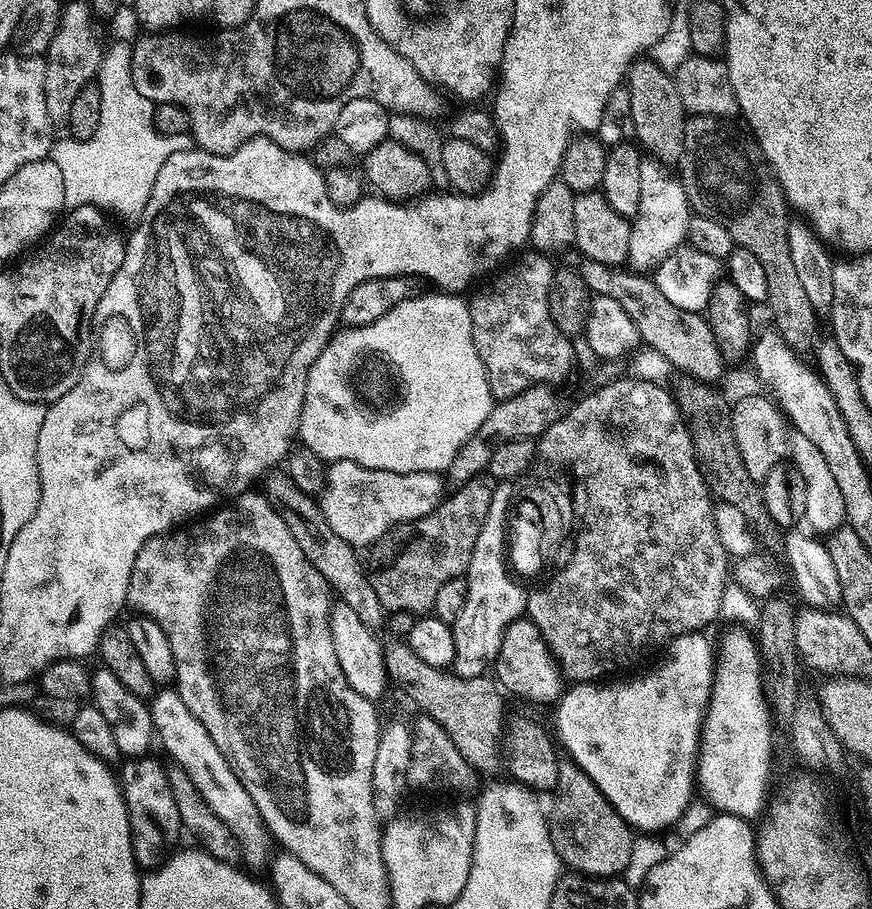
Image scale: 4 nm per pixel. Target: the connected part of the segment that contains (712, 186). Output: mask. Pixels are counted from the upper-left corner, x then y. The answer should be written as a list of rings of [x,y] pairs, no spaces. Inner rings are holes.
[[[689,115],[685,119],[678,161],[679,182],[695,215],[714,218],[714,222],[726,226],[733,245],[750,250],[762,262],[768,291],[766,304],[772,307],[775,331],[798,354],[811,353],[818,312],[810,298],[806,298],[806,289],[790,258],[790,205],[759,144],[751,135],[743,136],[732,126],[717,116]]]

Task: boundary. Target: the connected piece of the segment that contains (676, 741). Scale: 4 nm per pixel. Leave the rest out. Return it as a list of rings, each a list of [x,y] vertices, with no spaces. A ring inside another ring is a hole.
[[[703,631],[687,632],[678,638],[674,638],[672,643],[667,645],[666,651],[663,653],[663,655],[665,654],[664,661],[662,661],[661,664],[657,666],[657,668],[652,668],[649,670],[649,672],[644,672],[641,674],[641,676],[634,677],[633,680],[620,680],[617,682],[617,684],[608,684],[612,682],[576,682],[571,685],[572,689],[570,689],[569,692],[568,689],[561,691],[559,700],[555,701],[554,704],[554,709],[556,708],[556,732],[554,731],[554,736],[558,741],[559,747],[563,749],[563,751],[564,748],[566,751],[568,751],[567,759],[571,761],[571,763],[576,764],[577,767],[581,768],[581,770],[584,771],[587,776],[590,777],[590,779],[592,779],[594,786],[596,786],[598,790],[600,790],[607,798],[607,800],[610,802],[610,806],[612,806],[616,813],[618,813],[619,816],[624,819],[625,823],[628,824],[628,827],[640,834],[660,834],[658,832],[662,831],[663,828],[672,828],[673,826],[676,826],[682,818],[685,810],[687,810],[688,804],[691,803],[694,799],[692,788],[694,792],[694,789],[698,784],[698,777],[696,775],[696,761],[700,754],[700,729],[704,727],[704,716],[708,712],[708,703],[712,701],[712,682],[714,679],[714,656],[712,660],[712,644],[707,640],[706,637],[704,637],[704,635],[705,633]]]

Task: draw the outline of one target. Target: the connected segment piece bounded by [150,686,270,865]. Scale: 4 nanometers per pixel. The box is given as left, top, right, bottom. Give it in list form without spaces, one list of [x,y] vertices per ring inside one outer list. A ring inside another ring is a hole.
[[[164,686],[151,697],[150,707],[152,709],[152,727],[158,744],[168,751],[171,763],[177,768],[186,770],[190,774],[190,782],[198,786],[198,794],[206,798],[206,806],[230,826],[230,834],[240,847],[240,855],[243,863],[260,864],[264,860],[264,851],[270,845],[270,833],[264,827],[264,819],[258,814],[258,806],[254,806],[254,798],[246,794],[246,788],[238,778],[236,771],[226,762],[222,750],[214,746],[214,738],[206,734],[206,726],[190,714],[186,702],[177,694],[175,687]]]

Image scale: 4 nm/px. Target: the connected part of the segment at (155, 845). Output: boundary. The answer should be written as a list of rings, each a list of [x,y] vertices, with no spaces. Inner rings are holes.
[[[152,754],[133,756],[125,759],[120,766],[118,779],[130,818],[134,858],[141,869],[159,868],[169,855],[168,844],[174,843],[176,835],[181,835],[182,832],[178,805],[174,802],[174,790],[168,781],[168,768],[160,765]]]

